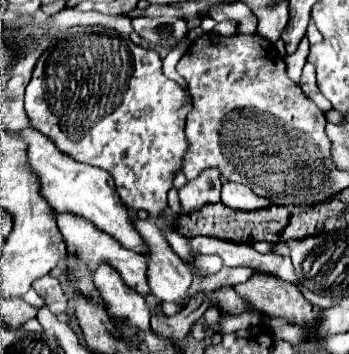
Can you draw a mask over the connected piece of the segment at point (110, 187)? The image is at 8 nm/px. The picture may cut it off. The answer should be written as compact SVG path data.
M32 126L20 130L18 136L26 144L26 160L28 160L30 170L38 178L40 194L46 198L46 202L56 212L72 212L72 214L84 216L86 220L96 224L100 230L108 232L110 236L116 236L116 240L120 240L120 244L124 244L124 248L132 248L134 252L146 254L146 246L140 240L140 234L132 228L128 208L120 202L120 196L116 196L114 180L112 180L112 176L108 176L108 172L72 160L72 156L66 156L64 152L60 152L56 148L56 144L54 144L54 140L50 140L50 136L38 132Z

